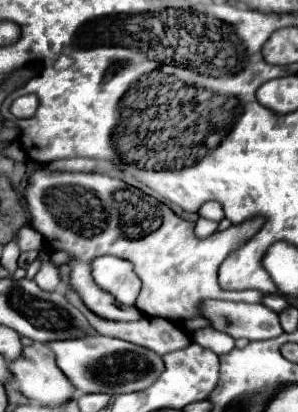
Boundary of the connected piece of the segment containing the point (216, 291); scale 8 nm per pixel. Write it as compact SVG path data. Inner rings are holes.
M37 167L29 175L23 195L33 217L33 227L39 233L43 233L45 245L51 251L65 251L71 255L71 259L65 263L71 269L71 273L65 265L61 265L65 297L69 299L69 303L73 303L85 313L91 327L101 335L125 339L129 343L137 343L145 349L151 349L157 355L165 355L183 349L191 343L189 335L171 321L197 317L197 305L203 299L261 303L265 297L259 291L225 291L217 283L217 267L220 267L229 253L245 245L245 241L263 227L265 219L261 219L261 215L247 219L241 225L231 225L225 231L215 231L205 239L199 239L193 233L191 221L181 219L165 203L127 185L121 179L101 173L61 173L51 171L47 167ZM99 255L115 255L121 259L129 259L133 263L133 269L142 283L136 307L119 305L109 291L99 289L99 285L93 281L91 263ZM69 285L77 293L73 293ZM141 311L153 317L143 317Z

